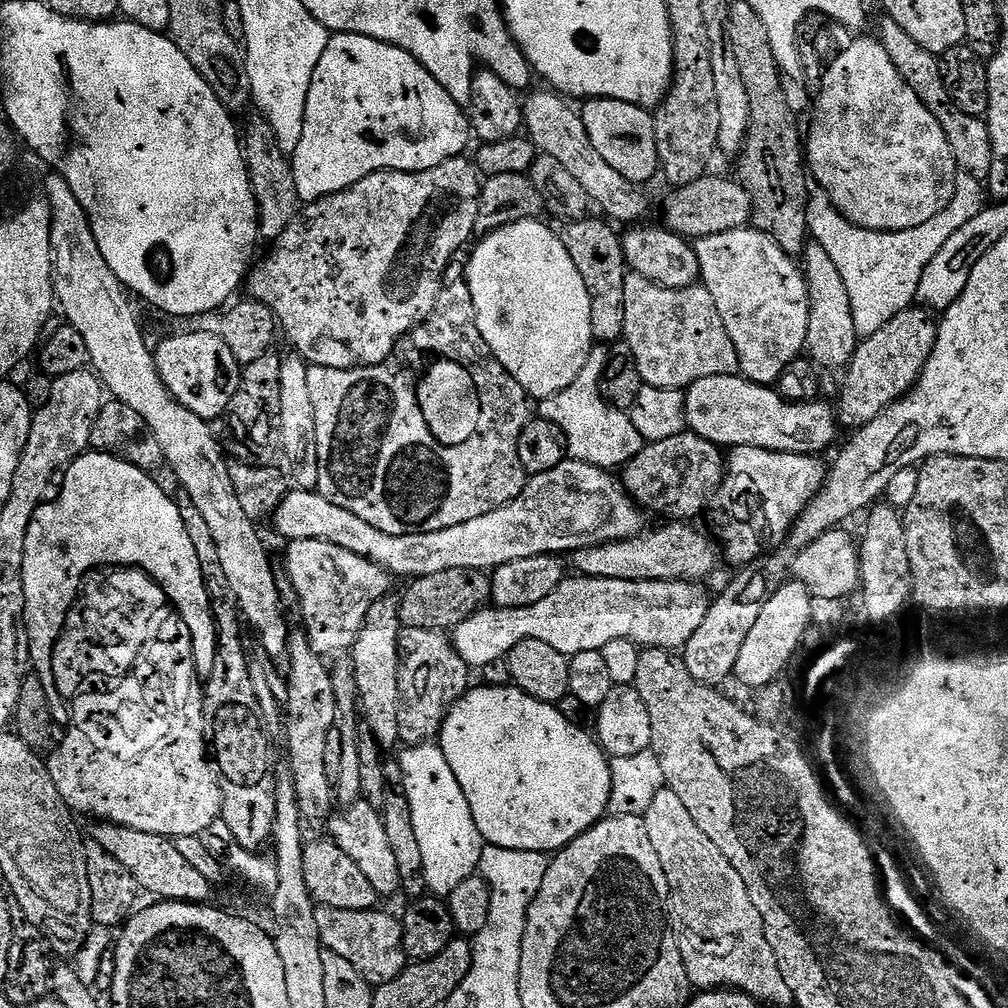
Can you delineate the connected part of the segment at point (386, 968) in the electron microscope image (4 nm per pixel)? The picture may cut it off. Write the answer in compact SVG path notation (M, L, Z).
M316 908L318 934L323 947L346 958L346 961L350 962L372 986L379 986L398 978L398 974L406 966L404 935L400 929L400 920L380 911Z

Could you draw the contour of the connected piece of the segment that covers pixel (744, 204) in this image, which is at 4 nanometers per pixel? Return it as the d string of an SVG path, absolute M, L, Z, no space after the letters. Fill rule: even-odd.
M706 174L702 178L698 178L689 184L681 184L668 196L668 201L664 204L664 220L663 227L668 231L683 236L689 241L695 242L701 240L703 236L710 234L722 234L730 230L738 230L745 227L752 219L752 199L750 194L746 194L746 190L740 185L739 179L732 178L727 180L724 176L712 176Z

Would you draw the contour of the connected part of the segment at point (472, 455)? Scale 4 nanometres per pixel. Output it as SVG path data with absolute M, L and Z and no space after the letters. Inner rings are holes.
M460 258L453 259L448 265L447 279L443 281L432 313L424 323L407 332L381 364L367 364L364 368L346 370L314 364L306 374L306 382L310 382L310 402L314 404L314 431L318 434L318 482L315 491L334 502L334 506L342 506L342 510L358 514L362 522L370 522L370 526L374 526L374 530L382 530L382 534L418 534L450 530L450 526L462 526L462 522L482 518L482 514L490 514L495 508L518 498L526 483L526 473L518 458L518 438L528 425L534 408L533 405L532 408L528 405L528 391L500 365L498 358L494 358L490 346L486 346L476 325L474 302L470 298L470 286L464 277L465 272L465 261Z

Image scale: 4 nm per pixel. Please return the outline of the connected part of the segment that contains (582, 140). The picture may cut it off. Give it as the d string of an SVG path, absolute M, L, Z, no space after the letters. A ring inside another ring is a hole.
M543 90L544 92L533 91L529 100L523 101L524 110L524 128L526 129L527 139L531 140L536 146L537 153L549 156L558 161L569 174L577 180L582 186L582 190L586 190L589 201L593 205L596 204L601 208L603 215L609 221L617 222L621 220L624 226L632 226L640 220L648 212L648 196L644 193L645 189L638 184L631 184L626 178L622 178L622 174L618 174L618 170L614 170L614 166L610 166L606 162L606 158L602 158L602 154L598 154L598 150L594 150L594 142L590 142L590 134L586 134L586 126L584 125L583 115L579 111L576 112L571 108L569 101L565 97L557 94L552 90Z

